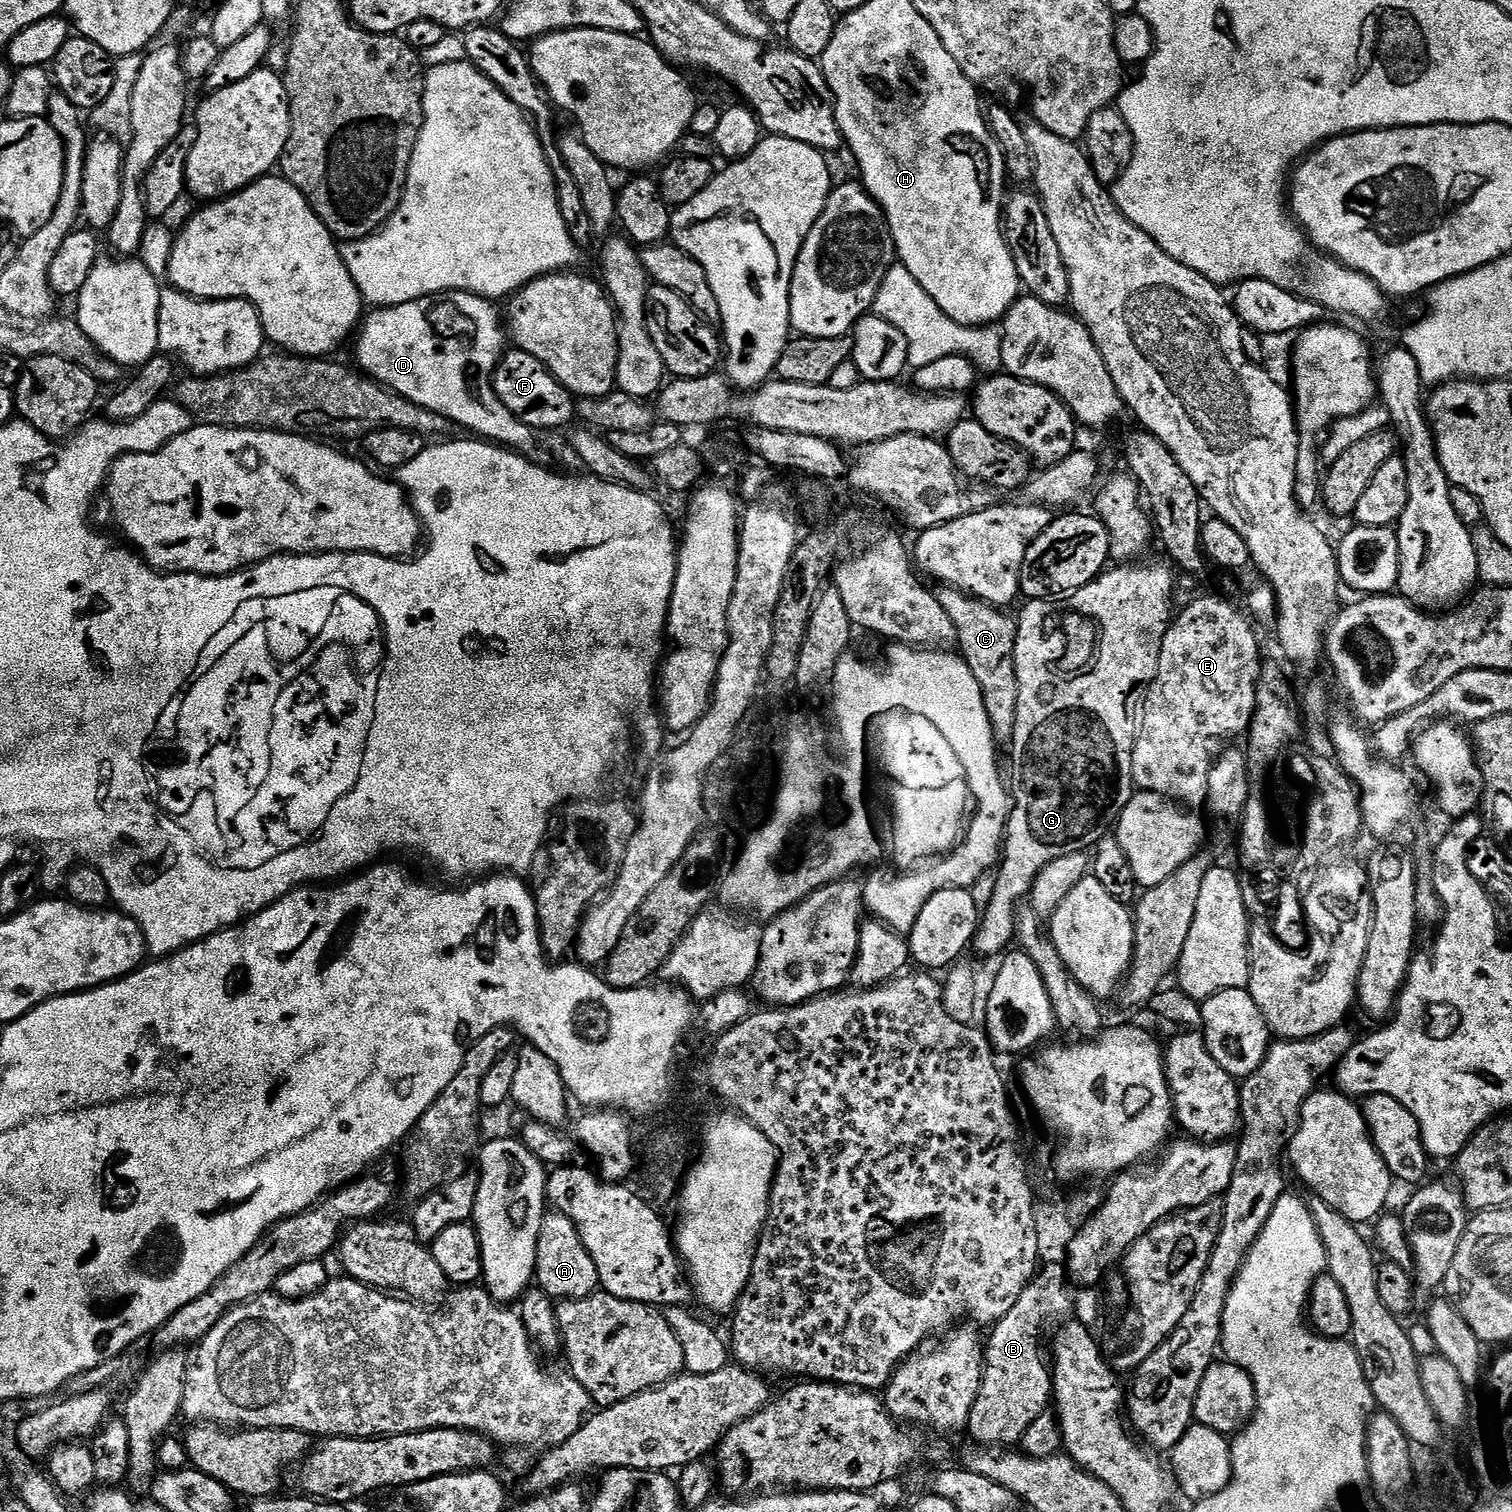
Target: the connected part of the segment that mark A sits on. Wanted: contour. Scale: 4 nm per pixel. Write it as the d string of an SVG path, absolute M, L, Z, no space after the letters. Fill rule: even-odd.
M552 1210L545 1215L537 1244L535 1283L553 1301L586 1298L600 1288L600 1279L588 1251L580 1242L576 1227Z

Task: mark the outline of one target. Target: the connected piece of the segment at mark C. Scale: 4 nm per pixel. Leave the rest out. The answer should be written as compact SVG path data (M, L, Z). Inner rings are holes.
M941 587L935 593L942 610L954 624L959 655L970 666L970 674L978 682L982 692L986 714L993 737L997 741L1011 741L1014 734L1014 718L1018 706L1018 680L1014 674L1014 642L1016 641L1016 620L1003 616L1001 609L985 600L967 596L956 588Z

